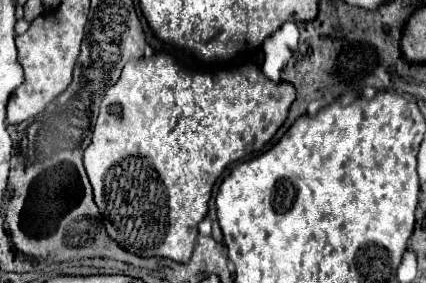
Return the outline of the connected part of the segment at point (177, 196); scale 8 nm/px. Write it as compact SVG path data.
M158 53L150 59L128 61L122 69L118 83L106 91L106 95L100 103L100 115L98 115L98 121L94 125L94 131L92 131L92 143L84 151L84 167L86 167L88 179L90 179L92 189L94 189L94 203L98 205L98 209L102 213L102 223L104 223L108 235L116 243L120 243L120 247L124 247L126 251L132 251L134 255L166 257L166 259L172 259L178 263L188 263L190 255L194 251L194 245L196 245L198 223L208 213L208 201L210 201L212 187L214 187L216 179L222 175L222 171L228 165L236 163L238 159L242 159L254 151L260 151L276 135L276 131L282 127L282 123L288 117L294 95L296 95L296 91L294 91L292 83L272 83L270 79L266 79L266 75L256 65L244 65L244 67L212 65L212 67L204 69L204 73L196 71L196 75L182 75L180 65L168 53Z

